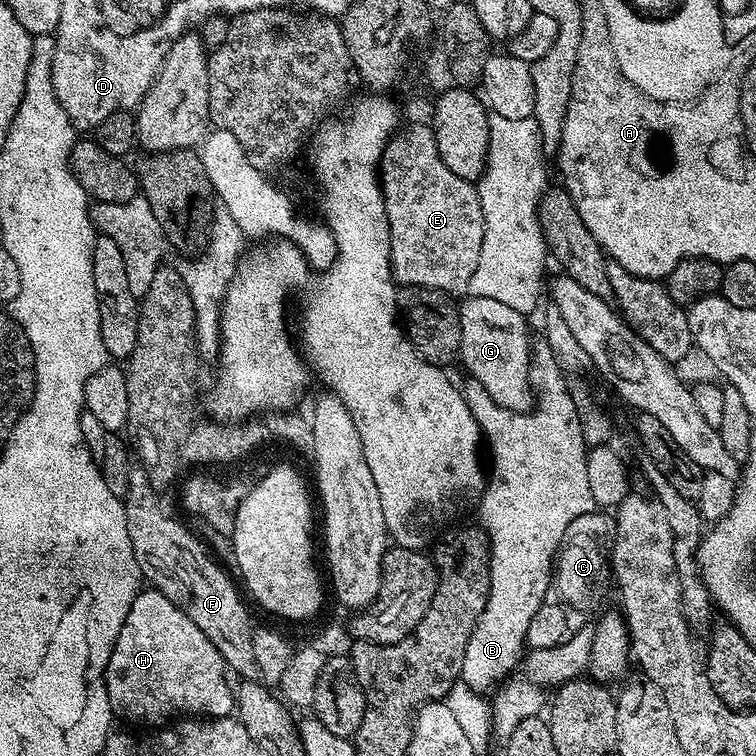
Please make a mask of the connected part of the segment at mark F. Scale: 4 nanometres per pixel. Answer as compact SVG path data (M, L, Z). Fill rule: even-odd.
M133 466L130 470L130 490L122 498L126 514L126 530L130 534L130 546L134 546L134 558L140 567L140 575L148 580L155 591L160 592L174 606L183 608L184 613L214 642L222 654L225 665L237 677L245 680L257 679L254 662L254 624L248 621L244 609L245 597L241 589L232 585L232 580L204 553L196 536L184 524L164 513L157 489L150 486L143 467ZM240 592L241 596L240 597ZM236 671L236 672L235 672Z

